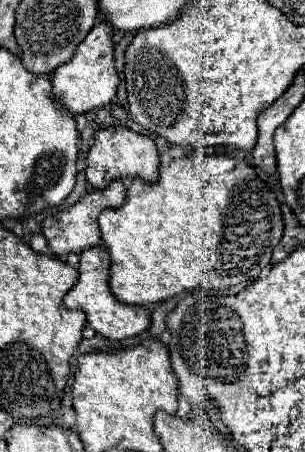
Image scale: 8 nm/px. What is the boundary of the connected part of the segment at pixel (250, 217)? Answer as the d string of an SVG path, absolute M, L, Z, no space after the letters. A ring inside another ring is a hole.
M197 150L195 154L183 156L179 160L173 160L169 166L161 168L157 184L145 184L145 180L131 180L129 188L127 188L125 204L121 208L117 208L117 210L107 208L107 210L101 212L101 216L99 216L99 230L101 230L103 246L105 246L105 250L109 252L109 258L111 258L111 268L109 268L109 288L111 288L111 294L119 302L123 302L123 304L141 306L141 304L165 302L167 298L173 298L173 296L177 296L179 292L185 292L185 290L195 290L195 288L227 290L231 286L247 286L247 284L255 282L259 276L265 274L265 270L271 264L271 252L279 244L279 240L283 236L283 222L281 222L281 210L279 210L275 194L253 172L253 168L247 162L235 160L231 156L207 156L207 154Z

